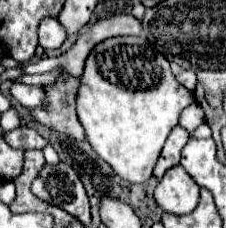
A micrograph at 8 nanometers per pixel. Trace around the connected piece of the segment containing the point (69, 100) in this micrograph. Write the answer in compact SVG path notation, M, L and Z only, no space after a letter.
M63 73L63 79L59 79L59 83L45 85L45 105L29 109L29 119L75 141L85 141L83 127L75 113L77 89L79 79Z

